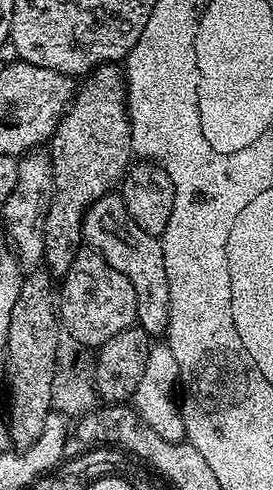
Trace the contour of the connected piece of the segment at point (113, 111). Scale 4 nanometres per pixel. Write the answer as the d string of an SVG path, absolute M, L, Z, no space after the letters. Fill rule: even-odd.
M98 65L84 76L85 84L76 88L72 104L61 118L57 134L47 144L47 154L53 166L53 200L47 209L44 266L50 275L64 277L71 269L71 261L81 251L83 217L99 197L110 194L126 178L127 168L135 155L135 144L129 136L129 92L125 86L125 72L117 65Z

